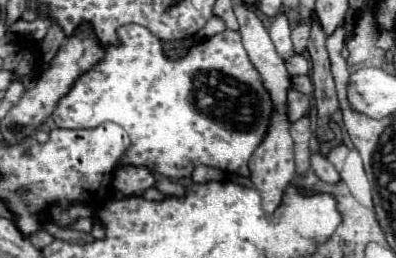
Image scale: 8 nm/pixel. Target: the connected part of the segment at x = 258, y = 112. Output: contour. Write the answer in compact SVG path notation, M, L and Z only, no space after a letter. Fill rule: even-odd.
M142 25L118 27L120 45L106 45L104 57L86 73L82 73L72 89L58 101L52 119L64 129L92 129L100 123L112 121L126 129L132 147L120 163L144 165L154 173L172 179L190 177L196 165L208 165L250 177L248 159L262 143L272 121L272 99L266 91L260 73L248 59L242 37L236 31L222 31L198 45L186 57L170 61L160 49L160 41Z

